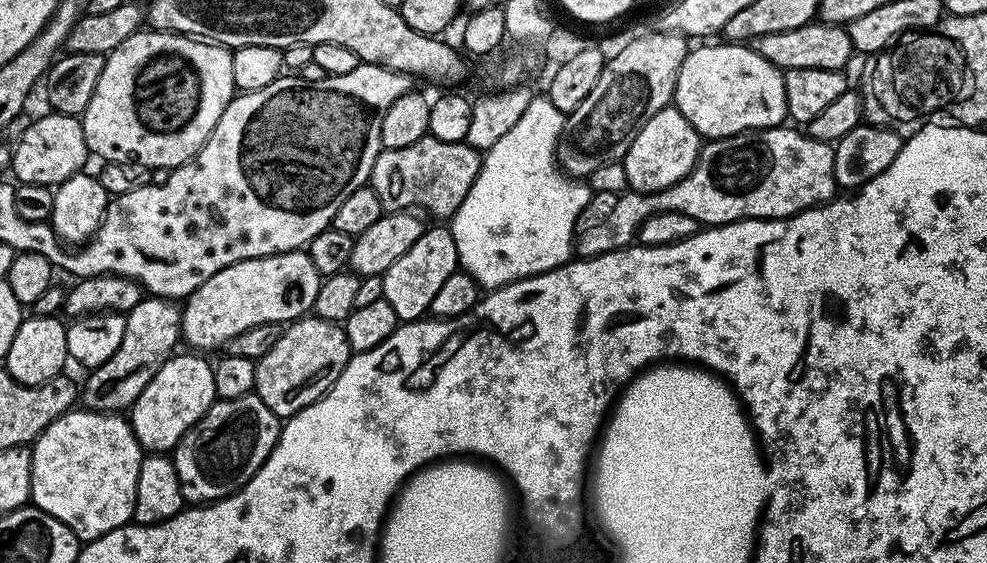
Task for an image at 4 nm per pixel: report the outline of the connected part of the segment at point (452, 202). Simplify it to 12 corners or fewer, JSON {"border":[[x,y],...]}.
{"border":[[429,134],[381,151],[370,187],[385,213],[450,218],[481,153]]}

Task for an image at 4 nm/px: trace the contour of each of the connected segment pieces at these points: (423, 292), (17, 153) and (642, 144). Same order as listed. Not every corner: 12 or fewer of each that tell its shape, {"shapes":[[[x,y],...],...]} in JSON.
{"shapes":[[[451,227],[422,238],[384,271],[397,321],[419,320],[458,271]],[[37,115],[12,152],[21,184],[61,184],[90,160],[81,117]],[[675,106],[638,130],[622,163],[633,192],[690,174],[701,136]]]}

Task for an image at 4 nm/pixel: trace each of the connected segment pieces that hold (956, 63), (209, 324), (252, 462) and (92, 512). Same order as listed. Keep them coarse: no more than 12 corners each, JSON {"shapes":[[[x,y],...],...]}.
{"shapes":[[[943,31],[906,32],[891,52],[892,95],[946,107],[970,76]],[[304,250],[226,266],[183,301],[183,343],[220,350],[312,312]],[[249,394],[217,398],[174,449],[189,505],[240,491],[280,440]],[[80,406],[31,445],[31,503],[81,542],[132,520],[142,449]]]}

